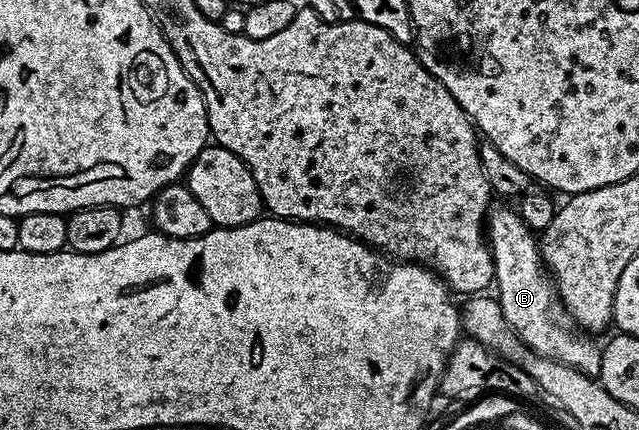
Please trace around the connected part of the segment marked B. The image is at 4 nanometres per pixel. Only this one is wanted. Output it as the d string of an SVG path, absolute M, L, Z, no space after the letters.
M493 207L486 217L486 239L494 262L494 295L502 306L502 314L508 327L516 333L516 337L539 356L570 366L587 376L599 377L602 366L601 345L599 343L596 345L592 341L595 339L589 333L573 325L571 316L564 309L564 303L560 301L560 293L556 291L555 283L548 269L544 267L544 259L540 257L537 233L528 228L519 211L515 207Z

